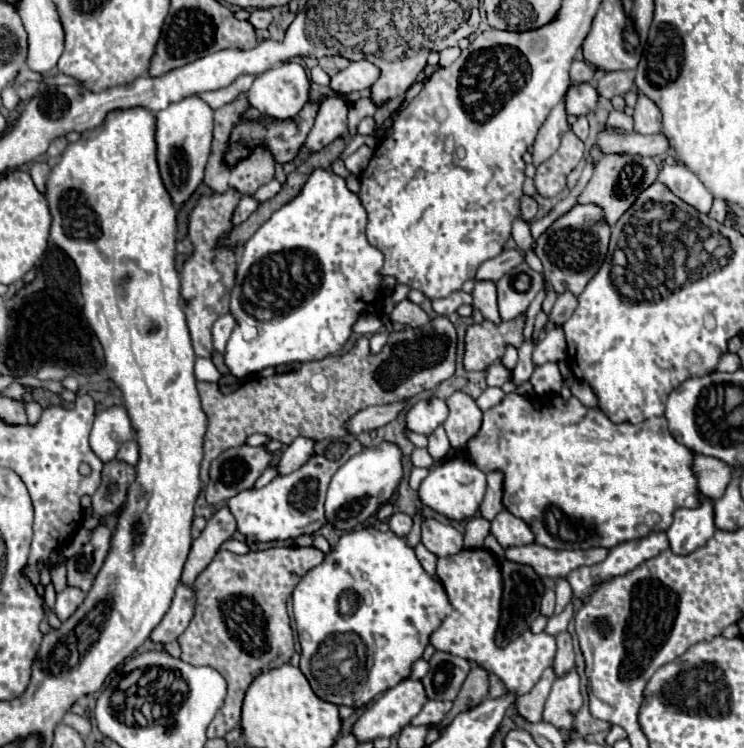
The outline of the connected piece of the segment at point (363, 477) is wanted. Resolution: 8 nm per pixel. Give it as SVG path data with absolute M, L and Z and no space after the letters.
M380 442L376 446L362 448L360 454L352 456L332 476L326 496L328 524L342 532L358 528L366 518L378 512L378 508L392 498L400 480L402 480L402 450L394 442Z

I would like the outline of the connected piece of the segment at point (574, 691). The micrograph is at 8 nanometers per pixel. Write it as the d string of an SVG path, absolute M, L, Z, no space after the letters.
M572 666L568 672L556 678L552 692L546 700L544 720L554 724L562 732L568 732L570 728L562 728L562 724L570 724L570 716L562 716L562 712L578 712L580 706L582 706L580 676L576 672L576 666Z

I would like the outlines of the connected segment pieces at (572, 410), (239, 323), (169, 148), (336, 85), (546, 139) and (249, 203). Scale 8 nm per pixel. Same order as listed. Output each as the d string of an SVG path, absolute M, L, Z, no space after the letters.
M506 394L500 404L484 412L482 432L470 440L470 452L466 454L482 472L490 472L490 468L506 472L506 510L526 520L536 534L536 542L546 548L614 548L650 534L644 524L648 512L662 516L658 530L666 532L674 510L700 506L698 478L692 470L694 452L672 438L664 416L644 420L638 426L614 424L598 408L586 408L574 396L570 400L542 398L542 402L534 400L532 404L526 396Z
M316 168L310 178L306 180L306 184L302 186L302 190L288 202L284 204L280 210L276 210L270 220L266 220L250 240L246 240L238 252L240 256L240 262L238 262L238 268L236 268L236 282L234 282L234 288L230 292L230 314L236 318L236 328L228 340L228 346L226 346L226 354L224 354L224 360L226 360L226 366L230 368L230 372L236 376L236 378L244 378L248 374L254 374L254 372L260 372L268 366L282 366L282 364L292 364L292 362L314 362L314 360L324 360L336 352L340 352L344 348L344 344L350 340L352 336L352 328L354 324L358 322L360 314L364 312L382 312L382 302L378 300L380 298L380 282L382 282L382 264L384 264L384 256L378 248L370 246L368 240L366 240L366 210L360 202L360 198L350 192L346 188L346 182L342 176L334 174L332 170L326 170L326 168Z
M188 96L172 102L168 108L156 112L156 144L158 144L158 164L160 174L176 204L186 202L204 178L204 168L212 146L212 118L214 110L200 98Z
M358 60L358 62L350 62L348 68L332 76L330 88L334 88L334 92L344 92L344 94L366 90L378 80L378 76L380 76L378 66L374 66L368 60Z
M562 98L548 114L548 118L542 124L538 138L532 146L534 166L542 164L542 160L548 160L558 150L560 140L568 130L570 130L570 124L568 124L568 114L566 114L566 106L564 106L564 98Z
M244 196L236 208L236 214L234 214L234 224L242 224L254 210L258 208L258 200L254 196Z

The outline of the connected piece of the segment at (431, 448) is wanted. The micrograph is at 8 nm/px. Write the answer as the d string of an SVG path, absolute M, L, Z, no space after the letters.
M436 428L430 436L428 436L428 452L434 458L436 464L444 462L450 454L450 442L446 440L446 432L444 428Z

